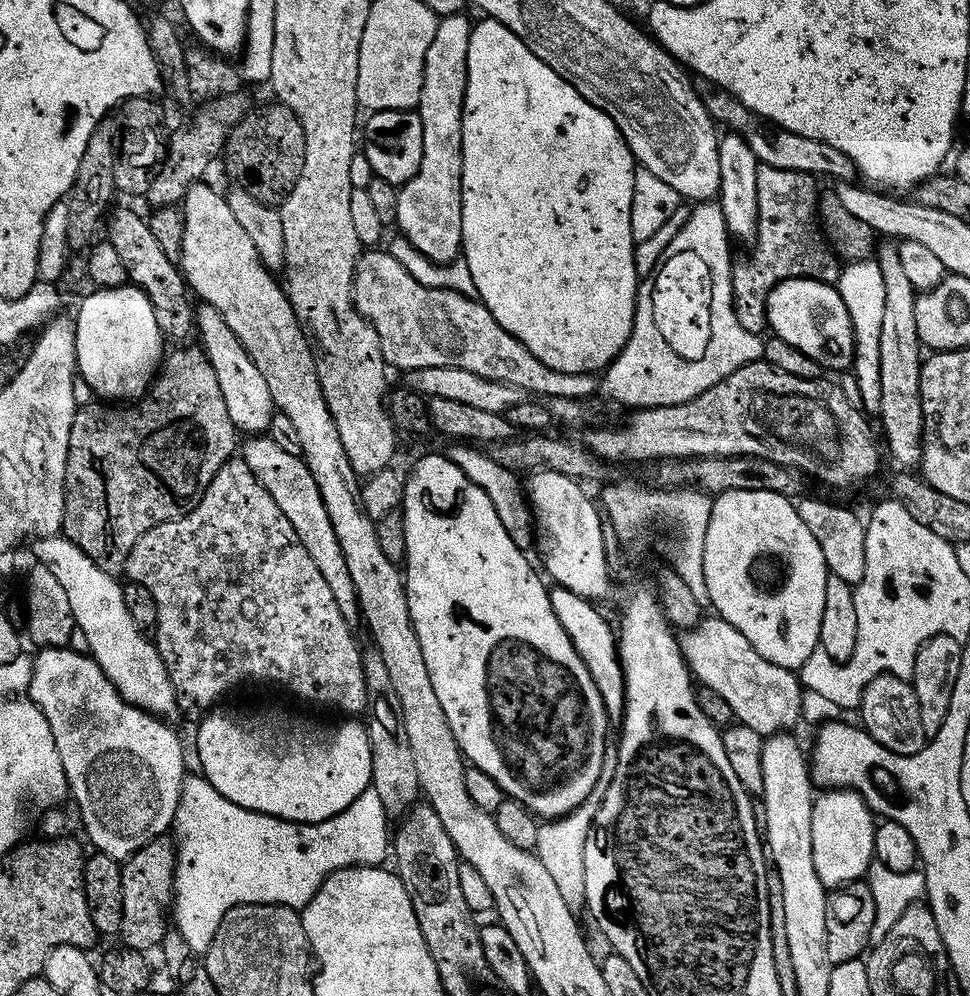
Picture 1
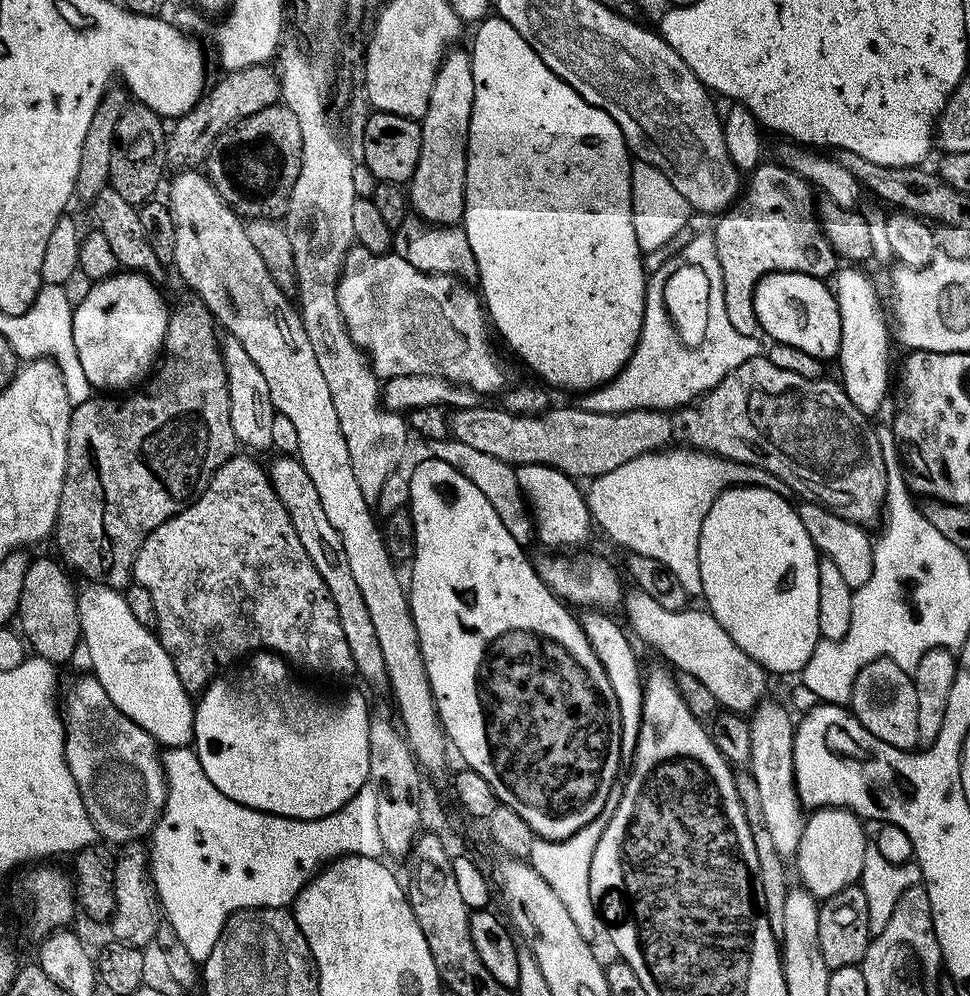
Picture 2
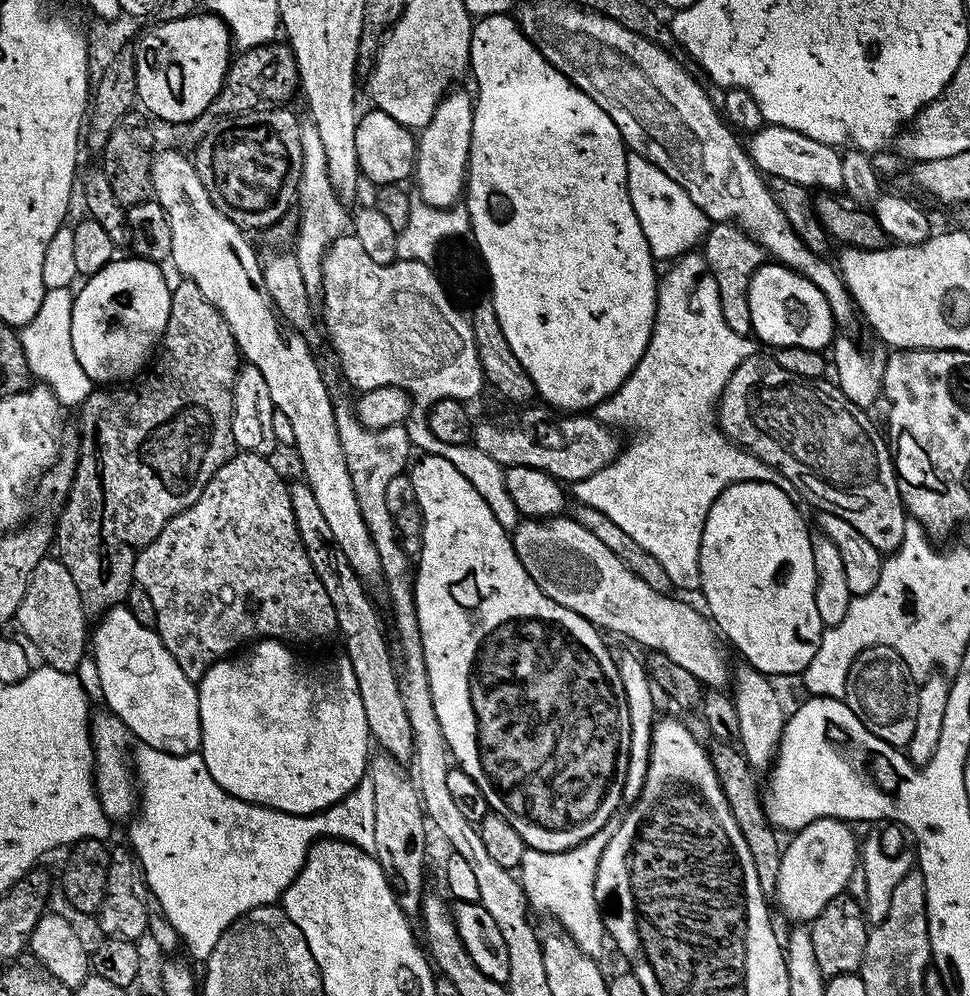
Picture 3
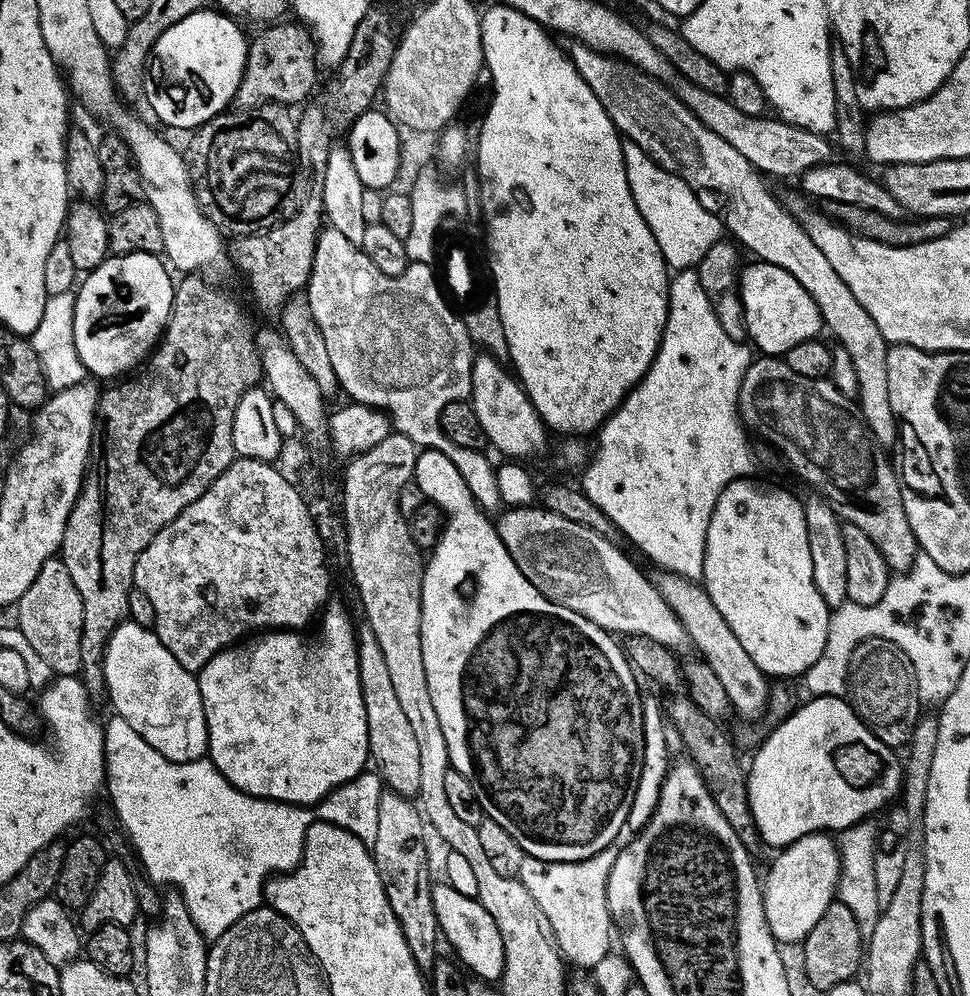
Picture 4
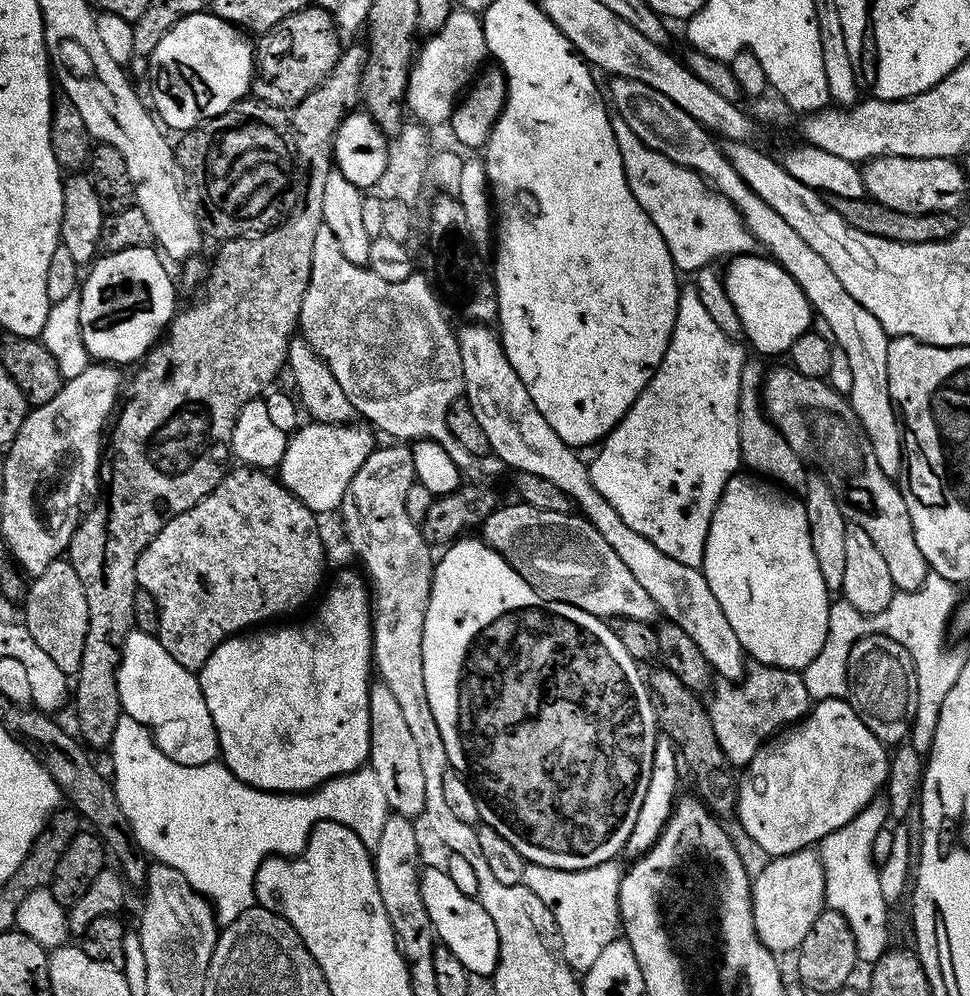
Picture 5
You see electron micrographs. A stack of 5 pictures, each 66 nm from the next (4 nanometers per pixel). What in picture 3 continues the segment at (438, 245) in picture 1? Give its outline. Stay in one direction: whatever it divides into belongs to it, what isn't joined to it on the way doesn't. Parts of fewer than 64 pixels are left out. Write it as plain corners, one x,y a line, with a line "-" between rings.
456,91
447,93
434,110
429,124
418,132
414,181
420,196
430,207
449,208
466,192
470,138
474,126
474,96
471,91

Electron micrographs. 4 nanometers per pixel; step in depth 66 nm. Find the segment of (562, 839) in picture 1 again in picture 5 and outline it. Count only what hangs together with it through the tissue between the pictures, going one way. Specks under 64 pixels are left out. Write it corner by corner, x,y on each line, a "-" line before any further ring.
607,860
584,871
554,870
553,867
529,863
524,867
523,884
551,909
556,925
559,927
564,960
578,974
587,972
595,959
619,933
619,893
622,870
618,865
617,861

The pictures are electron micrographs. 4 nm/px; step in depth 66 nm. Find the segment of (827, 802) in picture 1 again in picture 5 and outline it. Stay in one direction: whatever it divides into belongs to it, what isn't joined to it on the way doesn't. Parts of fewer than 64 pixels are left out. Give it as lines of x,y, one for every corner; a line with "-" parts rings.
805,850
803,852
791,852
789,856
777,856
769,859
767,863
768,865
766,865
757,876
755,873
754,879
752,880
752,921
754,922
754,930
756,931
756,937
762,942
762,946
766,946
774,954
781,954
780,952
792,954
800,947
802,938
806,938
806,933
810,931
810,926
814,926
814,918
818,918
818,914
825,907
824,871
822,870
822,862
815,851

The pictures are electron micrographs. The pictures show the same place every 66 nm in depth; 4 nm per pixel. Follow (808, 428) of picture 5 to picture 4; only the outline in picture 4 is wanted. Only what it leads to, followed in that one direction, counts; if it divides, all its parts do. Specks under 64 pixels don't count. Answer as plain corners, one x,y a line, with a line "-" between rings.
760,354
753,359
742,378
738,407
745,429
769,440
812,490
835,508
841,521
858,526
858,530
862,530
862,534
866,534
866,538
878,546
878,554
882,554
893,573
903,574
911,568
918,555
918,545
914,530
910,530
910,522
906,518
902,481
893,461
891,464
884,453
887,452
885,445
878,443
876,435
860,413
859,403
853,397
842,394
842,390
838,390
831,379
802,378
802,374
794,374
794,370
786,366
783,358

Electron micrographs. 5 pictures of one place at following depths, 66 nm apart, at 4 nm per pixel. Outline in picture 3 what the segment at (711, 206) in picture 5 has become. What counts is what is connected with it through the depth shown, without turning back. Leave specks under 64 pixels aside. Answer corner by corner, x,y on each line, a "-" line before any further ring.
635,154
629,155
626,162
626,186
630,190
630,202
634,206
634,214
638,214
638,222
646,234
646,242
650,246
653,257
657,261
671,261
691,253
692,248
701,243
707,236
710,227
708,216
690,202
690,194
674,182
658,166

